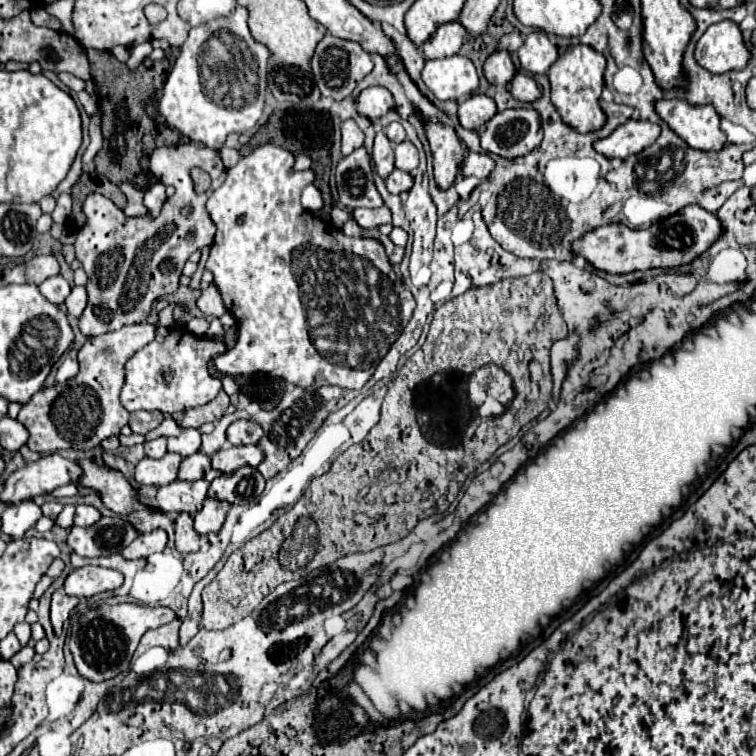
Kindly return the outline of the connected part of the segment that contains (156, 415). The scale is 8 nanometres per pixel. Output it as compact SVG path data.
M132 412L128 426L136 434L146 434L146 432L154 430L156 426L160 426L162 420L164 420L164 416L160 412Z

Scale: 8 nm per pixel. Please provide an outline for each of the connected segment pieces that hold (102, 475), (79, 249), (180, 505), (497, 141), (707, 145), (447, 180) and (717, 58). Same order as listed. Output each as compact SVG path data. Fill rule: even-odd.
M78 460L78 464L82 464L84 468L80 486L94 488L112 512L130 514L130 508L134 508L138 498L128 480L120 472L114 472L94 460Z
M184 144L184 146L170 146L170 148L156 148L150 156L150 172L154 176L162 176L164 184L176 184L176 192L172 198L168 198L160 210L160 214L156 218L150 216L126 216L110 198L102 196L102 194L90 194L84 200L82 212L86 216L84 226L78 230L76 236L76 258L82 262L86 274L88 274L88 282L86 282L86 290L88 290L88 306L80 316L80 332L86 336L100 336L112 330L120 330L126 324L138 324L142 322L150 310L154 300L176 292L176 288L180 286L180 276L182 276L182 268L186 264L186 260L200 248L210 246L214 240L214 222L210 220L204 202L206 202L206 194L196 194L192 188L192 180L190 180L190 168L202 168L212 176L212 186L210 190L218 188L224 178L226 178L226 168L220 160L220 152L218 150L210 150L206 146L200 144ZM184 208L190 208L190 214L182 214Z
M174 480L162 488L158 488L156 500L158 508L168 514L196 514L202 508L204 498L208 496L210 482L206 480L196 480L196 482L184 482L184 480Z
M510 108L496 112L492 120L488 120L480 130L478 130L482 148L490 154L498 154L504 158L518 158L530 154L542 140L540 132L540 116L532 108Z
M672 98L660 100L656 112L690 148L718 152L726 146L720 116L710 106L690 106L680 98Z
M424 118L424 130L426 138L430 142L432 150L432 164L434 164L434 178L440 190L446 190L452 186L458 168L464 160L462 142L456 136L452 126L446 126L442 122L432 122Z
M732 20L712 24L696 44L698 64L714 74L742 70L750 58L752 54L744 44L740 26Z

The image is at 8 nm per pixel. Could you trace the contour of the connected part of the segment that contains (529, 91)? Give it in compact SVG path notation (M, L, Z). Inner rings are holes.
M522 72L514 74L514 78L510 82L510 94L520 102L534 102L542 96L538 82L532 76L522 74Z

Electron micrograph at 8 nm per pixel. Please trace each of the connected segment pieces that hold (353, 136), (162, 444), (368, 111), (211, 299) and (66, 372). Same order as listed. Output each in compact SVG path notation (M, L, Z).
M354 120L342 122L342 154L348 156L354 148L360 148L364 144L364 134L356 126Z
M156 438L152 442L146 442L144 450L146 450L146 456L150 458L162 458L166 454L166 438Z
M370 86L356 98L356 110L360 116L376 120L394 108L392 94L382 86Z
M210 285L207 290L201 291L200 298L196 300L196 308L204 316L212 316L212 318L222 316L222 312L226 310L224 302L222 302L222 296L214 285Z
M68 350L64 354L64 360L62 360L62 364L60 364L58 372L56 372L56 382L64 382L64 380L68 380L68 378L72 378L72 376L78 374L76 354L78 354L78 350Z

